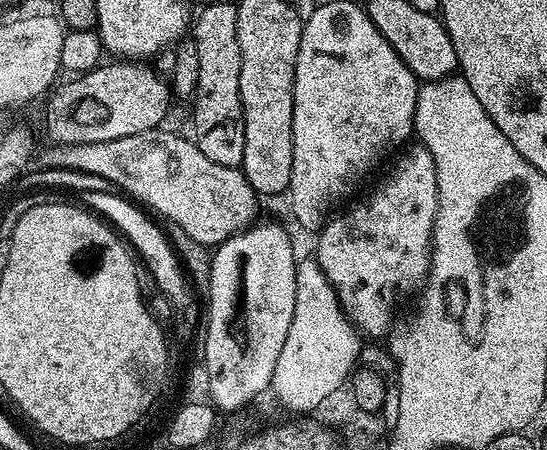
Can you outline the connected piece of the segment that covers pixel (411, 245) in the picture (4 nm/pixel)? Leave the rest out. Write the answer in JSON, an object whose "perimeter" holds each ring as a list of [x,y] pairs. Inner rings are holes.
{"perimeter":[[[421,142],[411,143],[402,154],[395,162],[394,169],[383,178],[382,185],[367,200],[360,201],[351,212],[343,216],[335,215],[327,219],[316,236],[318,265],[334,287],[334,293],[338,295],[351,324],[367,337],[384,336],[391,329],[390,307],[394,304],[394,298],[398,292],[410,292],[414,286],[416,288],[425,281],[430,269],[434,223],[438,213],[436,162]]]}

